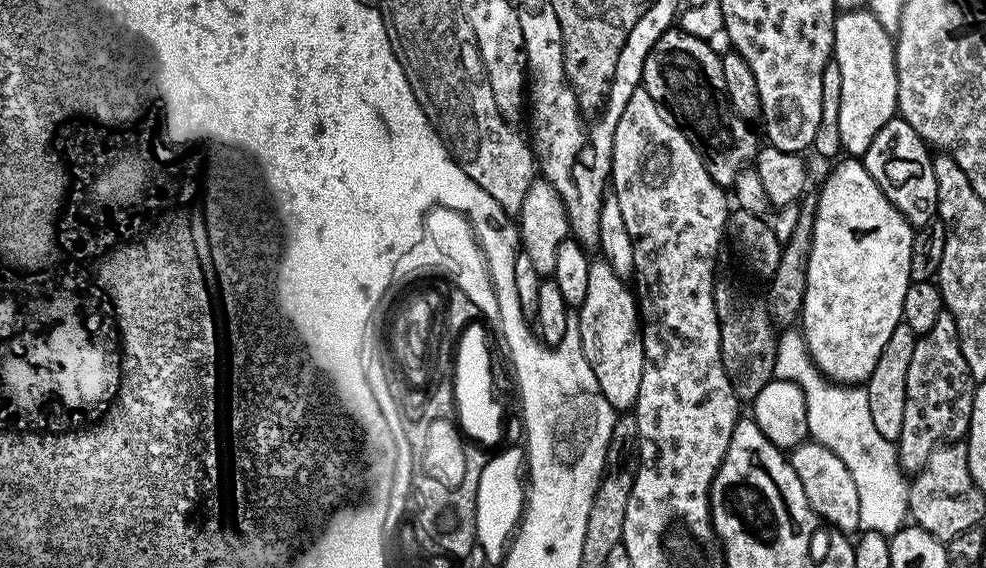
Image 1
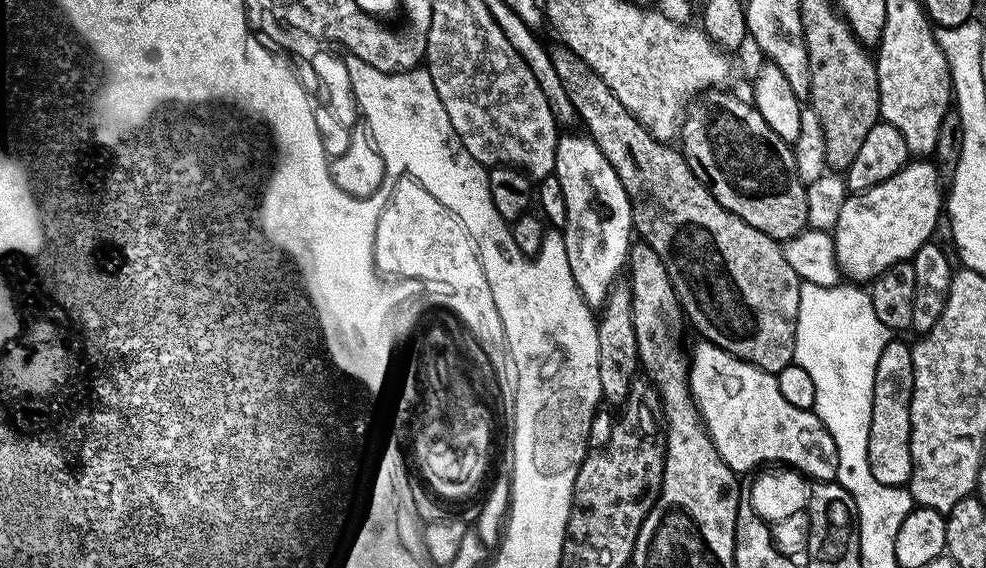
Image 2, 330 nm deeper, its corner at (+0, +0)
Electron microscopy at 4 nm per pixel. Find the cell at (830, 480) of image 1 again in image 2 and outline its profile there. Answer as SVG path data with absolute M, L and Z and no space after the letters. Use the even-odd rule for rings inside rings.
M708 341L698 342L693 346L692 352L690 351L689 384L701 420L722 462L726 462L726 466L730 466L730 470L737 474L748 471L751 473L761 466L780 465L787 466L789 469L797 468L798 471L812 476L808 478L816 482L835 481L838 470L837 446L834 445L829 432L825 430L823 422L817 418L815 411L796 407L787 402L782 395L781 387L778 386L775 373L746 363Z

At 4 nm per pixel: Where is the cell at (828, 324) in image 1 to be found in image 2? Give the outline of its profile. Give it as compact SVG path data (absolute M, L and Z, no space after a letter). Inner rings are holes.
M924 158L913 159L886 182L875 184L865 192L850 194L846 202L842 202L832 237L841 273L852 282L871 282L890 266L911 261L912 255L933 239L932 231L939 220L942 220L942 183L936 166Z

